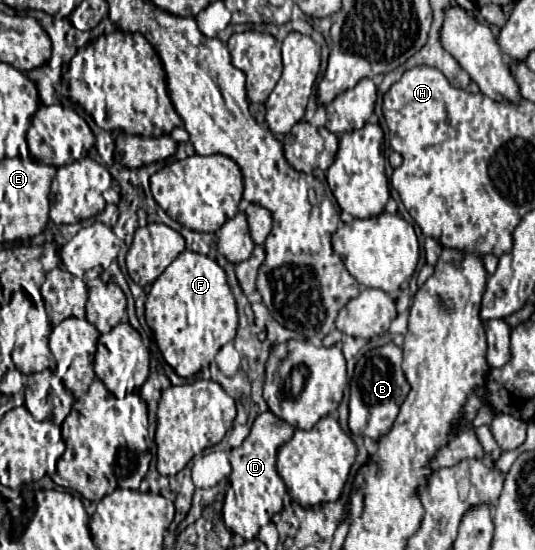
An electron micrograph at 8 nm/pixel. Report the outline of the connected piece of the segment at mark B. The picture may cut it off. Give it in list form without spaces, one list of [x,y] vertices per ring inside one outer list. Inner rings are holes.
[[[388,343],[384,347],[368,351],[356,363],[356,371],[350,381],[350,431],[354,435],[380,441],[380,437],[392,429],[392,423],[408,393],[410,385],[402,371],[402,349],[398,349],[394,343]]]

